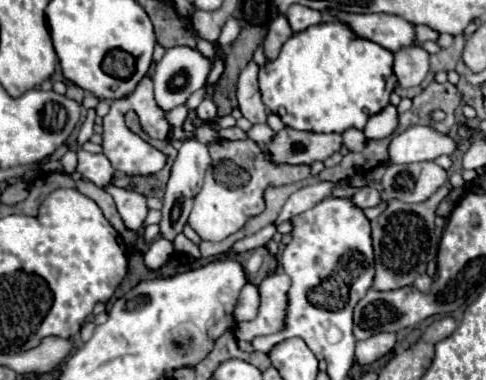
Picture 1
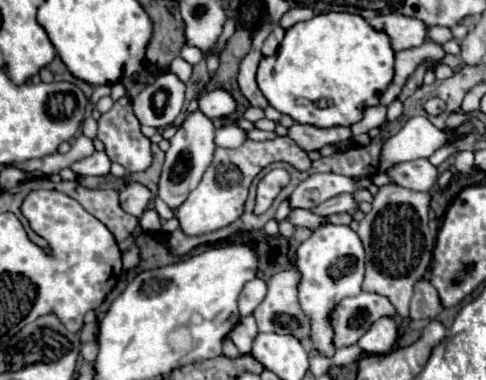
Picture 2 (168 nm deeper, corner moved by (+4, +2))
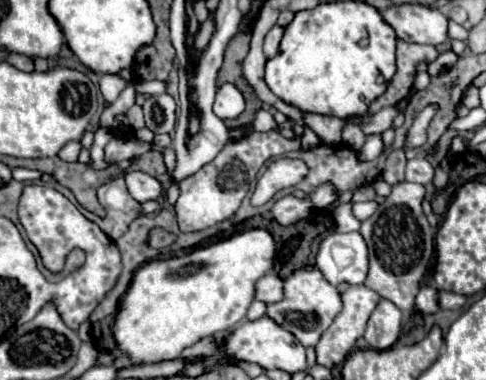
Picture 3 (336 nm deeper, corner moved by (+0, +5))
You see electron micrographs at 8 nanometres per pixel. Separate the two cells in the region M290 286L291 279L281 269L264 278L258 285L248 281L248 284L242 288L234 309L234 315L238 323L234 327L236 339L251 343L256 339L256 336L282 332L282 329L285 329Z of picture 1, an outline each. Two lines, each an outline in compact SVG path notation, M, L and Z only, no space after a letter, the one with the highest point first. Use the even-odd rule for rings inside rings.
M281 269L264 278L258 284L260 308L257 317L236 324L234 327L236 339L251 343L256 336L282 332L282 329L285 329L290 286L291 279Z
M248 281L238 296L234 315L237 323L248 322L257 317L260 308L260 293L258 285Z

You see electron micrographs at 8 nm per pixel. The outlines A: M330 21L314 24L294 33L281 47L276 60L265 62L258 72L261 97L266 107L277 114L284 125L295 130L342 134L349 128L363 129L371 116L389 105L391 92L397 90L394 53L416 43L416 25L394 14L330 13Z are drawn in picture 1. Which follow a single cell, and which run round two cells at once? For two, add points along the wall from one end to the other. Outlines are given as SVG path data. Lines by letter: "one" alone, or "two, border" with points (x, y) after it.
A: two, border (333, 18), (344, 21), (358, 35), (376, 41), (393, 53)

